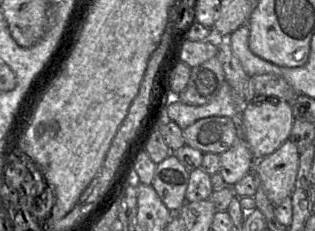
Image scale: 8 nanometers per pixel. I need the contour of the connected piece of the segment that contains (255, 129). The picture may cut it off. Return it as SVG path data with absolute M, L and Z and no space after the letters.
M268 97L259 104L245 104L241 136L255 161L276 151L289 138L293 121L292 105L285 100Z

